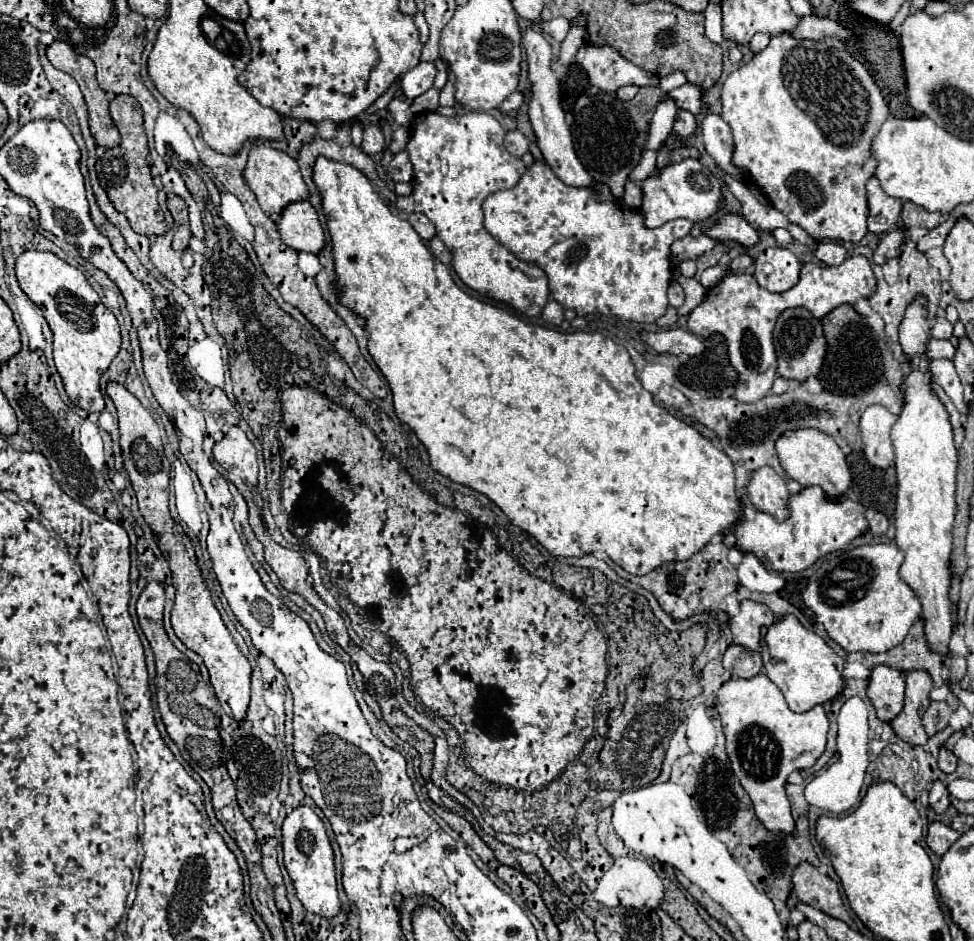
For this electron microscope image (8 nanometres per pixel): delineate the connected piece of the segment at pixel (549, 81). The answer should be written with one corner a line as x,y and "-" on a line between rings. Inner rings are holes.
526,30
522,36
522,44
526,50
528,60
528,80
530,80
530,94
528,94
528,118
532,124
532,130
538,140
538,148
542,150
544,160
550,164
550,168
556,172
560,180
564,180
570,186
588,186
592,184
590,174
584,170
580,160
576,158
576,152
572,148
572,136
568,130
568,124
564,120
564,110
561,106
561,87
558,78
552,70
552,50
550,44
544,40
544,36
538,30

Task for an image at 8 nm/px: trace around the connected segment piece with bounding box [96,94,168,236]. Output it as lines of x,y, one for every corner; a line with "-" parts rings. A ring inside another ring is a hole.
118,94
116,98
110,100
110,116
112,116
116,128
120,130
122,144
118,148
106,150
96,160
98,182
108,192
108,198
114,204
114,208
128,218
128,222
136,234
144,234
144,236
164,234
164,232
168,232
168,224
164,220
164,212
158,206
158,200
156,200
158,190
152,182
150,166
146,160
148,144
146,144
146,134
144,134
144,126
142,126
140,104
136,102
136,98
132,98
128,94

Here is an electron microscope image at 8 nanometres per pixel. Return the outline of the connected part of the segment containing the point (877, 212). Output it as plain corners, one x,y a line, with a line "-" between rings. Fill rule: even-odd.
872,176
866,184
868,190
868,232
888,232
896,226
902,210
902,202
888,196
878,180

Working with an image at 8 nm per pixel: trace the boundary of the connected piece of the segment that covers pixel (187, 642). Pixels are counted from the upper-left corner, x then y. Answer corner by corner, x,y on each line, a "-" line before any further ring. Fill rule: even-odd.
174,524
174,528
156,528
154,540
170,564
172,584
176,588
176,600
174,600
174,608
172,608
172,628
174,628
176,636
184,642
184,646
188,650
196,652
204,660
204,664
210,672
210,684
214,686
218,700
228,702
232,716
236,720
242,720
246,716
246,708
250,702
250,662
238,650
220,612
216,610
214,602
212,602
210,590
208,590
206,582
202,580
200,568
196,564
194,546
192,546
190,538
184,534
182,526
178,526
178,524

